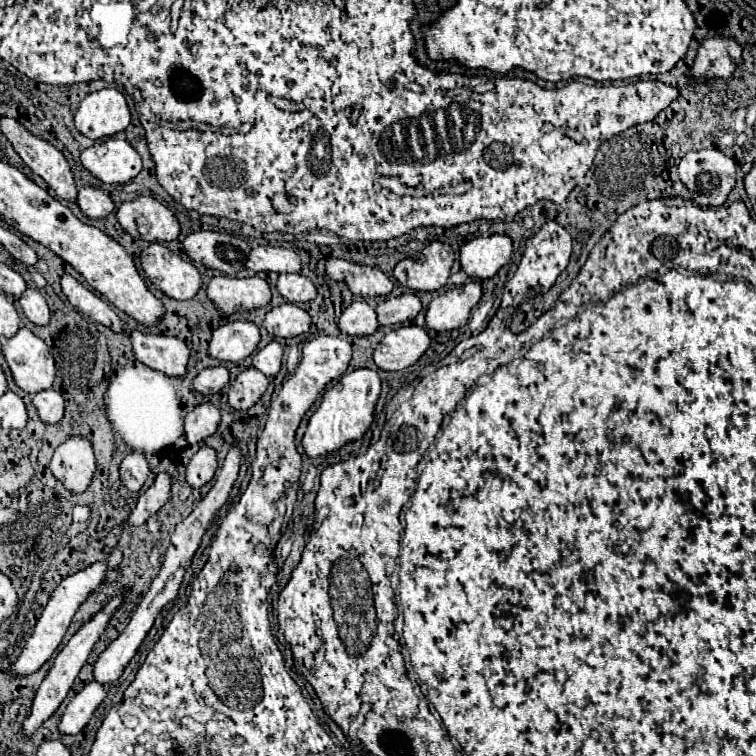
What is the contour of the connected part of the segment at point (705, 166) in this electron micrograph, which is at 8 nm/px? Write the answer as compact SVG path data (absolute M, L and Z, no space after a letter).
M716 148L692 150L680 164L678 174L698 206L722 206L734 188L734 160Z

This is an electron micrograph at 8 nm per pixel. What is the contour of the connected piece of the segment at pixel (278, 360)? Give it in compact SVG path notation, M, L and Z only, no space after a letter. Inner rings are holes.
M270 342L262 350L258 350L252 358L252 366L258 368L266 378L272 378L282 368L282 346L278 342Z

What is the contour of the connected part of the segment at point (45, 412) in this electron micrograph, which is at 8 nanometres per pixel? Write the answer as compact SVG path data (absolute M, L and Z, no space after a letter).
M52 388L34 394L32 404L36 406L38 416L42 418L44 424L58 424L64 416L64 408L66 408L62 392L52 390Z

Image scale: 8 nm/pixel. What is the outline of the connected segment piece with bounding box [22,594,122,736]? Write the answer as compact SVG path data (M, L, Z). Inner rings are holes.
M118 594L118 596L114 596L106 606L104 606L104 610L100 610L90 622L86 622L72 638L70 638L70 642L64 646L64 650L56 656L56 660L54 660L54 666L52 666L52 670L48 672L48 676L44 678L44 682L42 682L42 686L40 686L40 690L36 692L36 698L34 698L34 702L32 702L32 712L30 712L30 716L24 720L24 732L30 736L44 720L48 720L56 710L58 710L58 706L62 704L62 700L66 698L66 694L70 692L70 688L72 688L72 684L74 684L74 680L76 680L76 676L78 676L78 672L80 672L80 668L86 664L86 660L88 660L88 654L92 652L92 646L96 644L96 640L100 638L100 634L104 632L104 628L106 628L106 624L108 624L108 620L110 620L110 616L112 616L112 612L118 608L122 604L122 596Z

